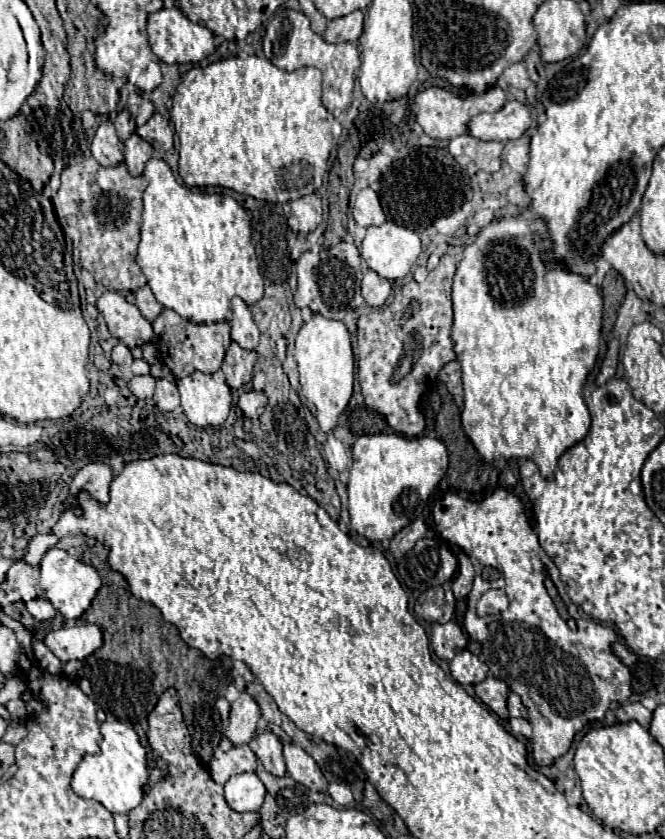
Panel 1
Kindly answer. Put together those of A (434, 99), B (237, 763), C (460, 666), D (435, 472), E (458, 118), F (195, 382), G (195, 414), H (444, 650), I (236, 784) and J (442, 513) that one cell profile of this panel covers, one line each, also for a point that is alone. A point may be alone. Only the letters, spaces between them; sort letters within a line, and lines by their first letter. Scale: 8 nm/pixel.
A E
B
C
D
F G
H
I
J

